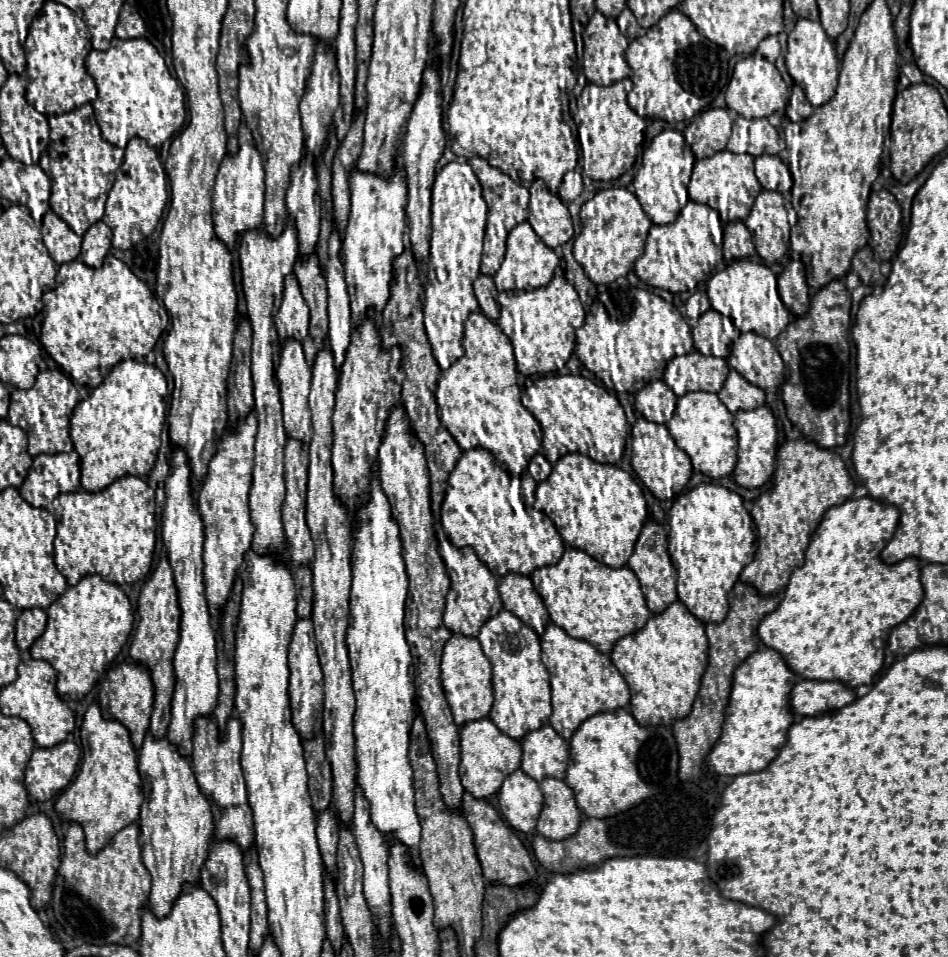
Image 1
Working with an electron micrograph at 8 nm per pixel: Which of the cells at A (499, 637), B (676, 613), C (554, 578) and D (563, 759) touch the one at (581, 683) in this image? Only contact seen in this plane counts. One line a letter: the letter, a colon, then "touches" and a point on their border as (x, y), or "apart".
A: touches (549, 678)
B: touches (622, 677)
C: touches (578, 638)
D: touches (557, 733)

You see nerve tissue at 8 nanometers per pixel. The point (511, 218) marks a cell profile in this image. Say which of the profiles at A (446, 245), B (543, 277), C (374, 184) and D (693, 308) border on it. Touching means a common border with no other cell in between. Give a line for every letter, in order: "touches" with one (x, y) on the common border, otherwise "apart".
A: touches (486, 212)
B: touches (505, 245)
C: apart
D: apart

